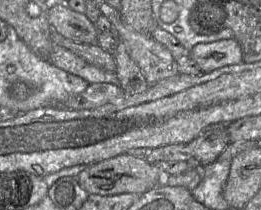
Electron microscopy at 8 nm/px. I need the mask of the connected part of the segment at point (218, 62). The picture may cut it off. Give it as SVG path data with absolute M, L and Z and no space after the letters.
M235 40L198 45L190 53L190 58L197 63L204 75L243 65L241 50Z

